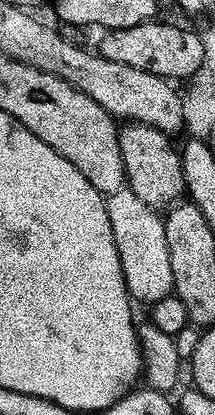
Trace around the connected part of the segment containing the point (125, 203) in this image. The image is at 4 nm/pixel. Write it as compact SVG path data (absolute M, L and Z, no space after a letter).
M128 189L121 191L112 191L105 196L106 212L108 213L108 221L112 221L112 237L116 237L116 249L118 250L118 260L122 266L124 273L124 287L129 291L131 300L138 299L145 305L153 305L161 301L158 295L164 296L171 294L174 289L172 281L172 265L168 265L168 245L164 237L163 216L159 214L155 208L144 205L144 201L140 201L140 197L136 197L136 193L132 193Z

